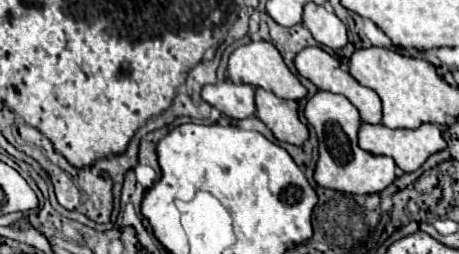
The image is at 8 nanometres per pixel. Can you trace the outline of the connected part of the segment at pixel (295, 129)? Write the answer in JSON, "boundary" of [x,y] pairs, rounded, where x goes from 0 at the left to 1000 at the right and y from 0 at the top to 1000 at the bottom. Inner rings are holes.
{"boundary":[[[558,350],[558,461],[606,555],[658,571],[671,547],[671,500],[649,469],[645,429],[580,350]]]}

